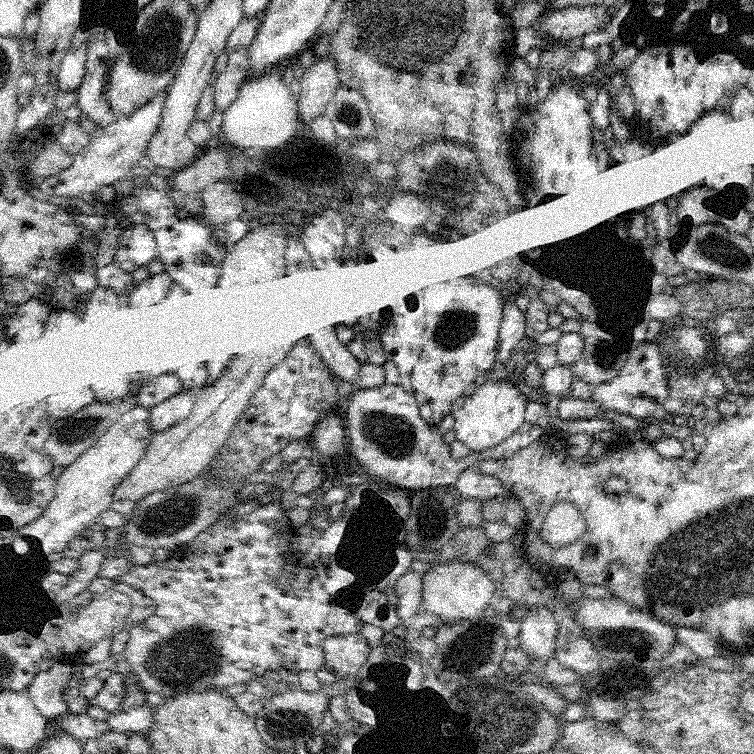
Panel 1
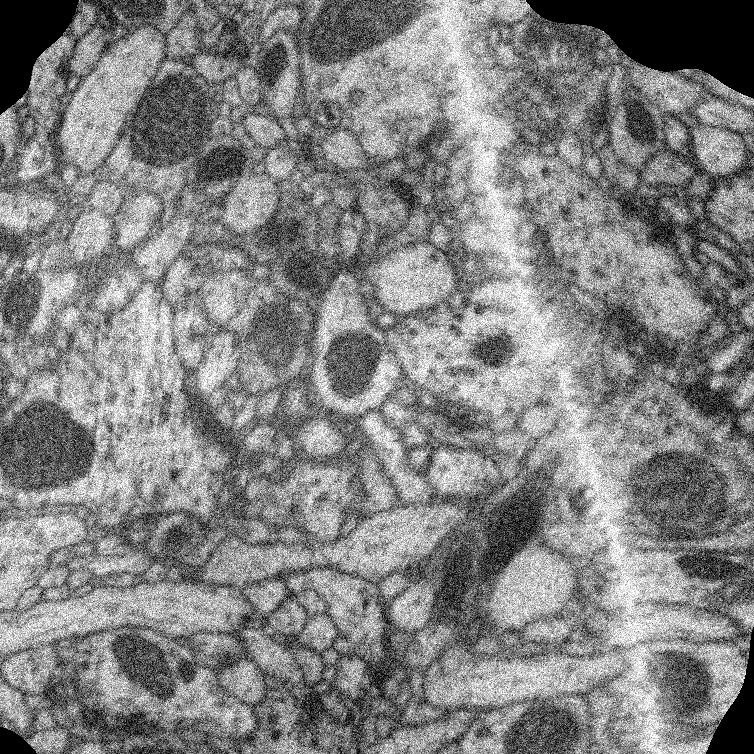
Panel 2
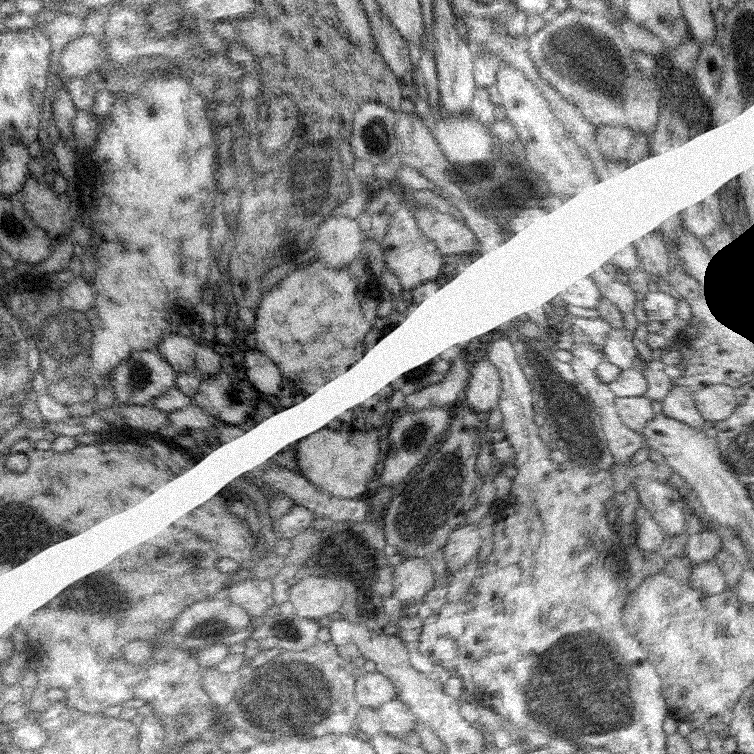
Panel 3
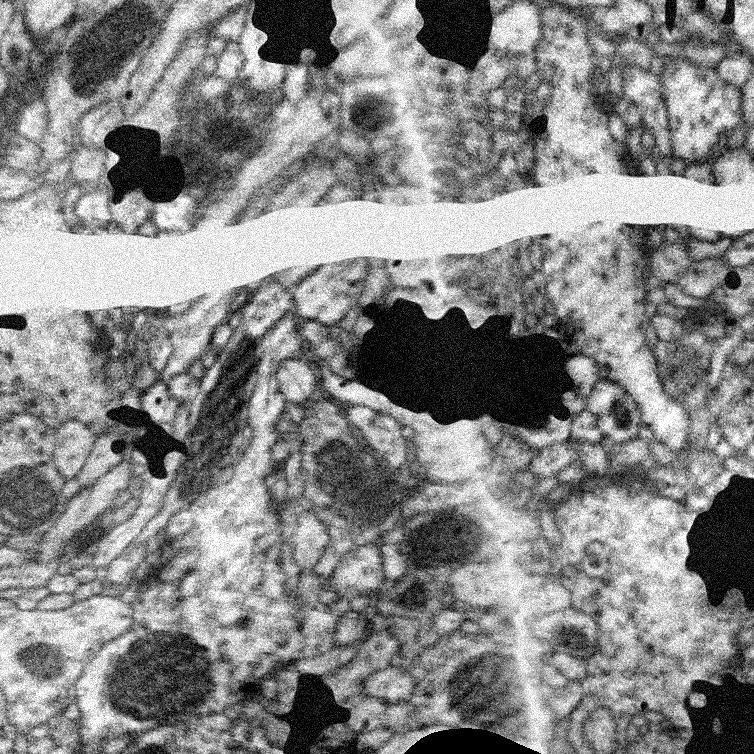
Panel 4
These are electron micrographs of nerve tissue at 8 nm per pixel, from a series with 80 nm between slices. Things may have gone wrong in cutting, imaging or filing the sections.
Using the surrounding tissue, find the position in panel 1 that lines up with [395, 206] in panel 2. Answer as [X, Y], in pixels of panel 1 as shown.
[538, 457]

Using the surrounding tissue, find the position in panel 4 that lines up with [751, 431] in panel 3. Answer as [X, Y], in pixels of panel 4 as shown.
[35, 479]

